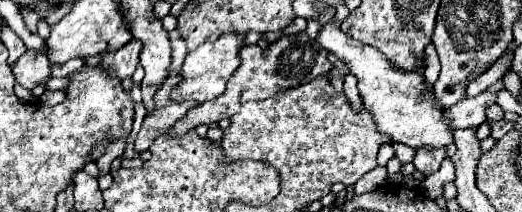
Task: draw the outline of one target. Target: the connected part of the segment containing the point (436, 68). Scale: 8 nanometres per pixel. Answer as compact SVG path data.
M432 43L426 46L425 48L425 71L424 71L424 78L425 81L427 82L427 86L433 85L435 81L438 79L440 70L441 70L441 65L439 62L439 58L437 55L437 52L435 51L435 47Z

